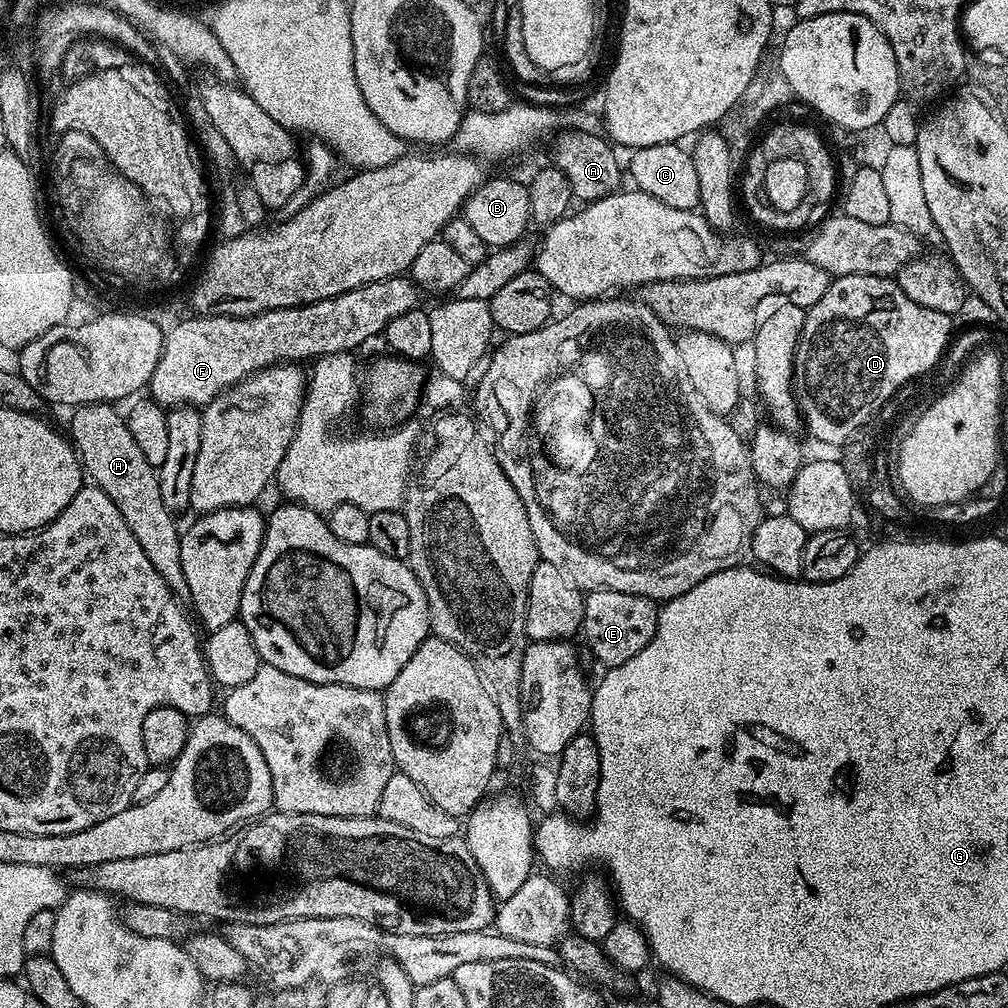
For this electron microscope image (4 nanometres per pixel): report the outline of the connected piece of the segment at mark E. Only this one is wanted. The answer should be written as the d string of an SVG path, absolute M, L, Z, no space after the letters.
M593 588L584 597L584 621L582 637L588 643L592 656L605 669L622 666L622 662L630 662L642 646L654 638L654 630L658 626L657 601L649 596L638 594L622 594L622 590L609 588Z

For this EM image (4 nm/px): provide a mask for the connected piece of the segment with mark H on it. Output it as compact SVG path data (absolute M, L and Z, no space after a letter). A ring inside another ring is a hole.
M111 403L82 404L75 409L72 416L72 432L70 443L76 449L83 471L93 485L101 488L118 506L118 514L126 518L126 526L130 526L130 534L138 538L138 546L146 550L146 558L150 558L150 566L162 574L162 582L175 594L181 602L190 601L190 586L186 586L186 578L182 574L181 529L176 529L177 517L162 502L160 477L157 469L146 462L142 450L138 450L138 442L134 442L134 434L130 434L127 419L115 412Z

